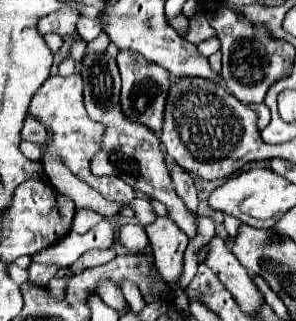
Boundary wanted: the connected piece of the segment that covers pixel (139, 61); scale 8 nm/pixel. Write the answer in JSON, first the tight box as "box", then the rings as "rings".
{"box":[116,50,170,134],"rings":[[[122,50],[116,58],[120,74],[122,74],[122,92],[120,92],[120,104],[122,112],[128,116],[128,120],[136,120],[136,124],[148,124],[154,132],[160,134],[162,128],[162,110],[166,102],[166,94],[170,88],[170,78],[164,68],[160,68],[154,62],[148,62],[144,56],[132,52],[132,50]]]}

